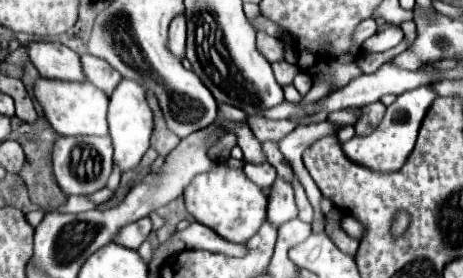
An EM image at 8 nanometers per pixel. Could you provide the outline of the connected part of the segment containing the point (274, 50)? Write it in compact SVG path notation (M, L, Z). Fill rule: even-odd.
M257 32L256 47L270 63L282 59L284 49L282 49L282 41L279 38L271 37L263 32Z

